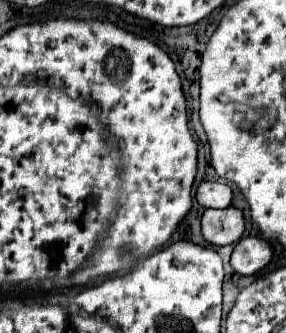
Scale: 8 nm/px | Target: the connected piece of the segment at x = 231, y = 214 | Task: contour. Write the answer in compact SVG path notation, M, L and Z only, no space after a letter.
M236 207L206 209L202 215L202 235L210 245L236 243L244 233L244 217Z

